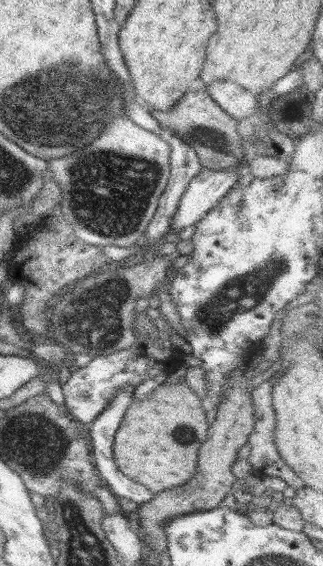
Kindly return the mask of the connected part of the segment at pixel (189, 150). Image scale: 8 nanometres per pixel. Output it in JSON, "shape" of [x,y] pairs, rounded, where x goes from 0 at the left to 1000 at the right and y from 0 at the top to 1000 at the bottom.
{"shape":[[[505,228],[498,244],[526,254],[529,290],[523,290],[526,313],[492,348],[474,389],[464,389],[455,406],[449,406],[449,433],[461,435],[461,451],[477,449],[498,420],[523,410],[533,385],[548,371],[554,353],[570,345],[579,327],[613,313],[625,300],[607,265],[567,251],[554,240],[542,240],[529,230]]]}

